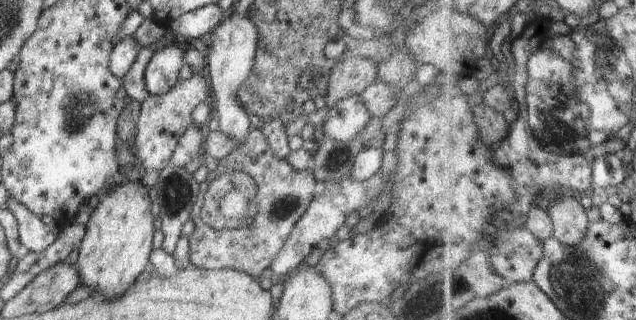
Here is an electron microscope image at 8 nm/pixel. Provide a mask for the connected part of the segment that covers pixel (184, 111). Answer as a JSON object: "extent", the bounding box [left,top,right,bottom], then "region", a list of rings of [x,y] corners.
{"extent":[132,73,210,171],"region":[[[203,73],[193,75],[189,79],[178,80],[168,93],[151,95],[140,105],[140,113],[136,123],[136,135],[132,152],[140,167],[146,170],[160,171],[164,169],[172,157],[174,148],[178,145],[180,137],[193,124],[192,111],[200,105],[210,101],[210,85]]]}

